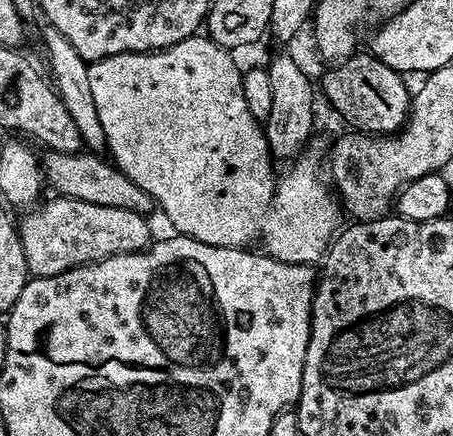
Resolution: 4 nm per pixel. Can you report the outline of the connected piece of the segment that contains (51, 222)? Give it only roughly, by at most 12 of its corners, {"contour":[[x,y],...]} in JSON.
{"contour":[[52,196],[17,221],[27,272],[57,275],[153,240],[148,218]]}

